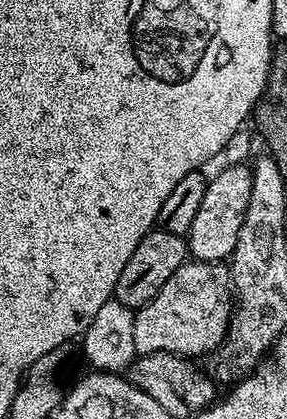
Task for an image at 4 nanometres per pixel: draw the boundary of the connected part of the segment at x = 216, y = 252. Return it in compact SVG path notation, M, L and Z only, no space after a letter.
M246 164L230 165L217 179L208 181L205 199L201 199L201 207L197 211L197 219L193 219L193 227L185 234L190 256L197 261L226 262L237 247L237 235L241 231L241 223L245 223L245 211L249 211L249 194L253 192L253 175Z

